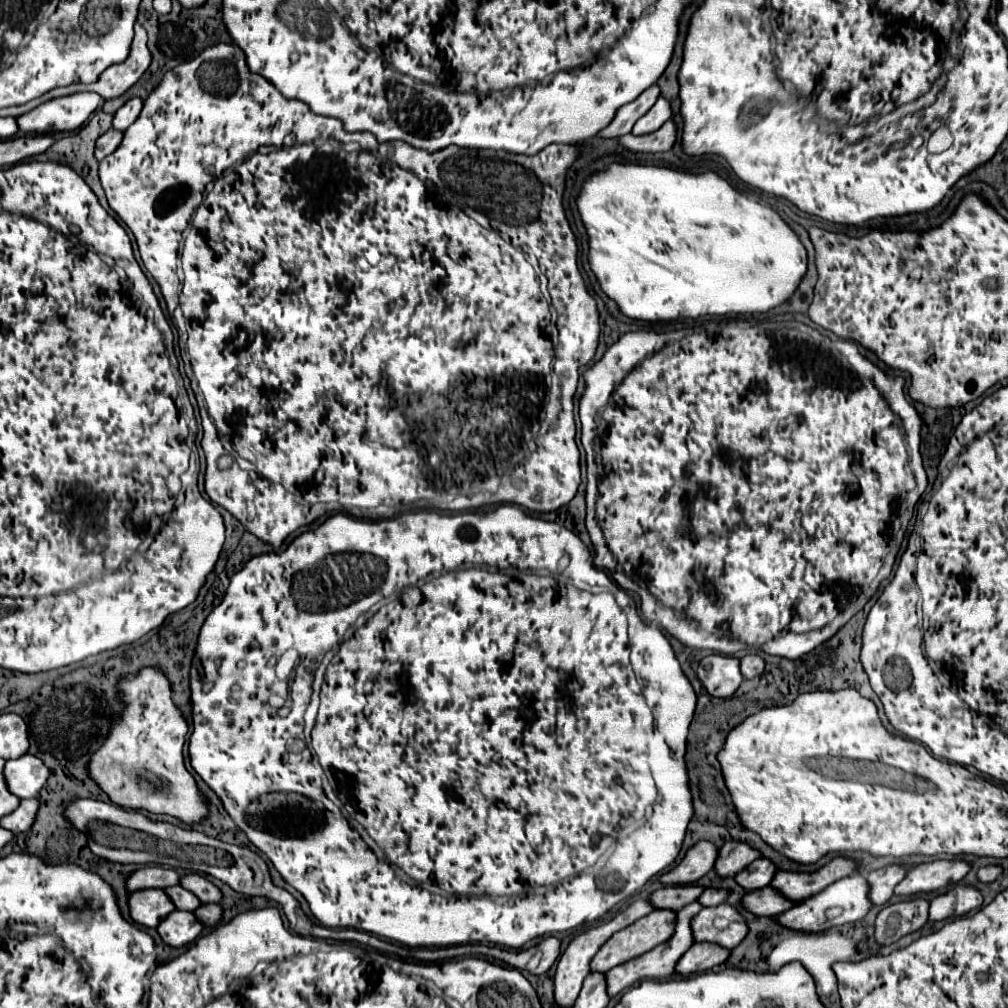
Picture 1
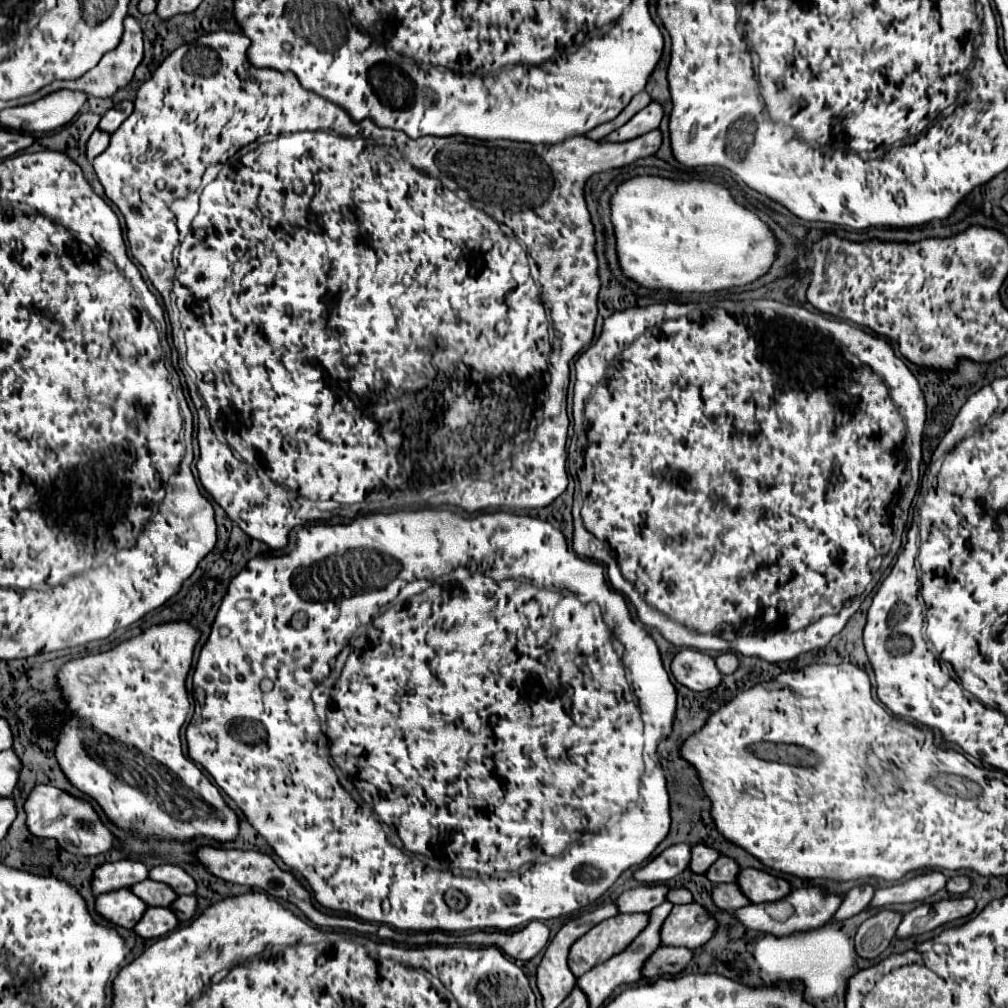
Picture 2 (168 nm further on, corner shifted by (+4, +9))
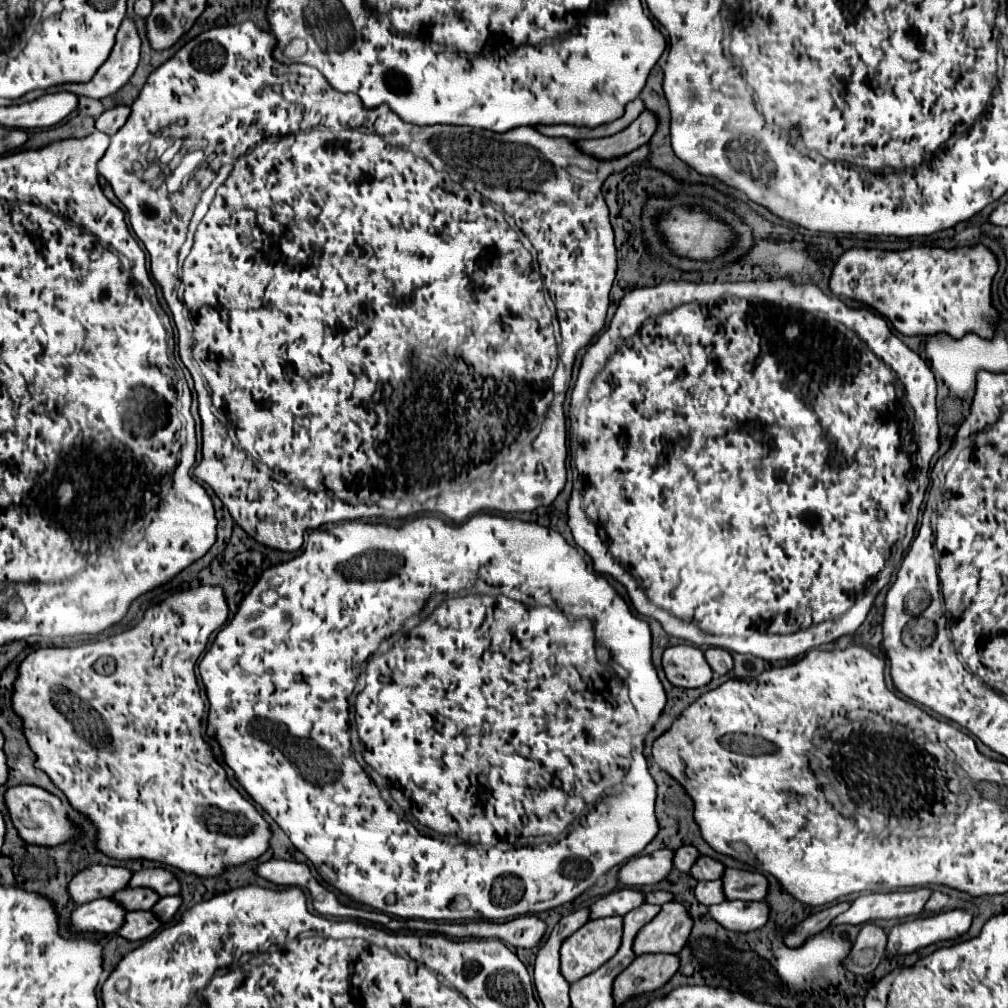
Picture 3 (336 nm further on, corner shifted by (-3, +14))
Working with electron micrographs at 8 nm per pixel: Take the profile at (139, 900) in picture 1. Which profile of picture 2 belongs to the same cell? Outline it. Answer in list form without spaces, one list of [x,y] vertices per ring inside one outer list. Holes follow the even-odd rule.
[[[129,889],[103,893],[95,899],[95,911],[111,925],[119,925],[123,929],[133,929],[145,909],[147,905],[141,905],[141,901],[137,901]]]

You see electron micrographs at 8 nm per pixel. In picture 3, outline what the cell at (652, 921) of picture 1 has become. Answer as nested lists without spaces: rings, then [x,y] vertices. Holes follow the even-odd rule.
[[[610,916],[610,918],[598,918],[598,920],[590,920],[588,924],[584,924],[576,934],[572,934],[570,938],[564,940],[562,950],[560,950],[560,972],[564,974],[564,978],[572,984],[576,980],[580,980],[582,976],[594,972],[596,968],[600,968],[604,962],[608,962],[616,950],[620,948],[620,940],[622,940],[622,928],[624,928],[624,918],[620,916]]]

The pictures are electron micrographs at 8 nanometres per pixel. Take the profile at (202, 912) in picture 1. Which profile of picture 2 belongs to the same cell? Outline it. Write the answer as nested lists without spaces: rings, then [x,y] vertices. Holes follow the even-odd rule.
[[[181,895],[173,901],[173,905],[169,905],[169,909],[177,915],[179,921],[189,921],[195,913],[195,907],[197,907],[197,901],[193,895]]]

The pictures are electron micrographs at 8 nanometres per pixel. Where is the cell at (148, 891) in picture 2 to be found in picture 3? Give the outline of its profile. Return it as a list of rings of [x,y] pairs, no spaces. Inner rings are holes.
[[[124,888],[112,898],[120,902],[126,910],[150,910],[160,896],[156,896],[156,892],[152,892],[150,888]]]

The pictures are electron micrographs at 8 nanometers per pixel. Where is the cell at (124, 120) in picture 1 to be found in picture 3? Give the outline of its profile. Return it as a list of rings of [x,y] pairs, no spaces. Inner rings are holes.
[[[118,104],[110,110],[106,110],[102,116],[96,118],[96,128],[108,136],[112,136],[114,132],[118,132],[118,128],[124,126],[124,122],[128,120],[130,116],[130,106],[124,106],[124,104]]]

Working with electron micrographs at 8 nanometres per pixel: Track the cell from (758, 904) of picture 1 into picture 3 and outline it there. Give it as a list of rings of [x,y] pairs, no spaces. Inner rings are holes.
[[[714,880],[714,882],[698,882],[696,884],[696,900],[706,904],[706,906],[712,906],[712,904],[720,904],[726,900],[724,896],[724,888],[720,884],[720,880]]]

